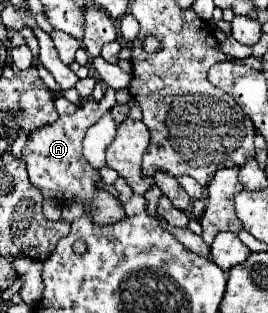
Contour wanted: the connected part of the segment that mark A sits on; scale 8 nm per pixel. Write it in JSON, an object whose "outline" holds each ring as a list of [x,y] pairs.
{"outline":[[[108,87],[102,101],[88,99],[78,107],[78,111],[74,115],[60,115],[54,123],[38,127],[36,131],[32,131],[32,135],[28,135],[28,143],[22,153],[22,157],[26,161],[30,183],[36,189],[40,189],[40,193],[46,201],[56,201],[60,205],[80,203],[86,211],[86,215],[98,225],[116,223],[126,217],[122,203],[116,201],[108,191],[104,191],[96,185],[98,181],[102,181],[102,177],[86,161],[86,157],[82,153],[82,139],[84,139],[88,127],[92,127],[102,115],[106,115],[116,105],[114,93],[116,91],[112,91],[112,88]]]}

